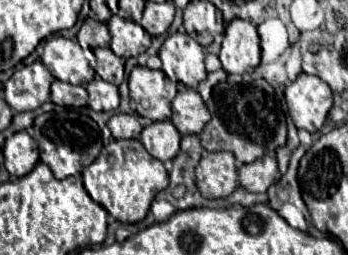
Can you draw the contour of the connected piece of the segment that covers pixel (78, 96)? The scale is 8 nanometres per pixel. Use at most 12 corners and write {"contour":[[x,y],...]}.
{"contour":[[55,79],[51,101],[65,107],[85,107],[87,91]]}

